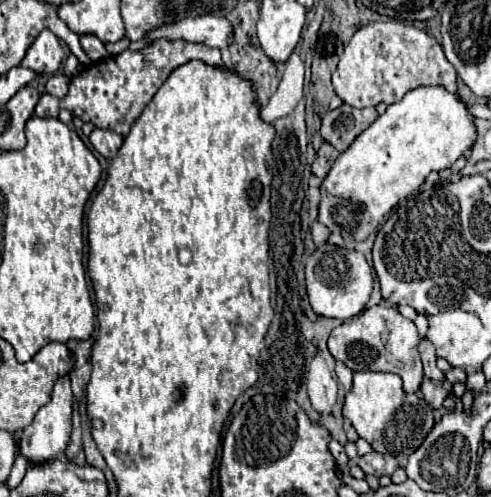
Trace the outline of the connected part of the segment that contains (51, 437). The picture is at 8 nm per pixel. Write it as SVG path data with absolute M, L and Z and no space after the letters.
M65 374L57 378L51 400L39 408L35 420L19 434L19 452L27 456L31 462L43 462L55 458L59 452L65 450L69 436L71 436L71 406L73 406L73 392L71 392L71 376Z

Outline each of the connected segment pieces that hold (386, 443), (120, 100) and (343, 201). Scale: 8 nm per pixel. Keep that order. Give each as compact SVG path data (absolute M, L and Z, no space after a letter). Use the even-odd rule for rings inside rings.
M355 372L353 388L343 402L343 416L351 420L357 434L367 440L373 450L391 456L409 456L415 452L433 426L433 410L417 394L405 394L401 378L387 372Z
M161 38L161 40L149 42L143 50L137 50L137 52L125 50L119 56L109 56L105 60L85 66L77 76L71 78L69 92L61 100L61 108L73 112L83 122L95 124L97 128L111 128L113 132L127 136L133 120L141 114L145 104L153 98L155 90L167 80L167 76L175 68L191 60L201 60L203 64L211 68L227 70L227 66L221 60L219 48Z
M423 86L405 94L401 102L395 102L381 114L367 130L363 130L353 144L339 154L329 174L321 182L321 200L319 200L319 222L329 228L329 232L339 232L343 238L353 238L355 242L365 240L371 232L379 228L383 218L409 196L416 195L429 172L439 172L449 168L475 140L473 118L469 116L465 104L449 94L445 88Z

